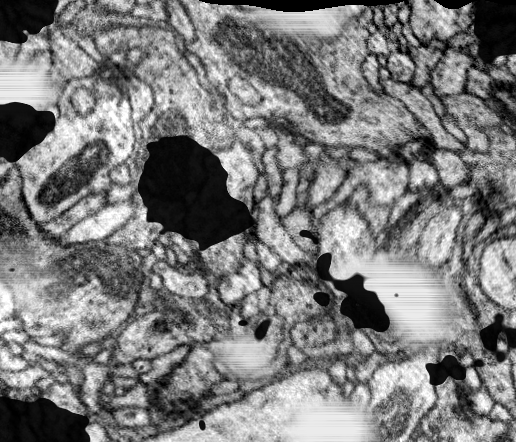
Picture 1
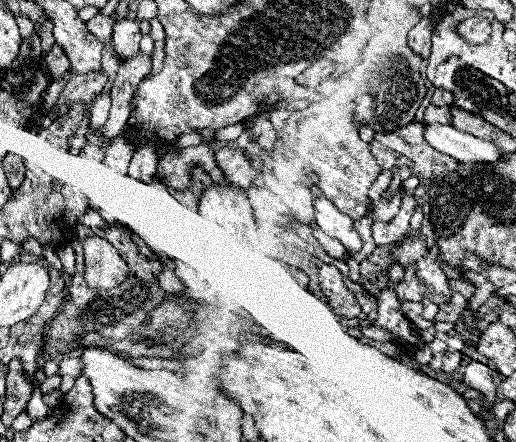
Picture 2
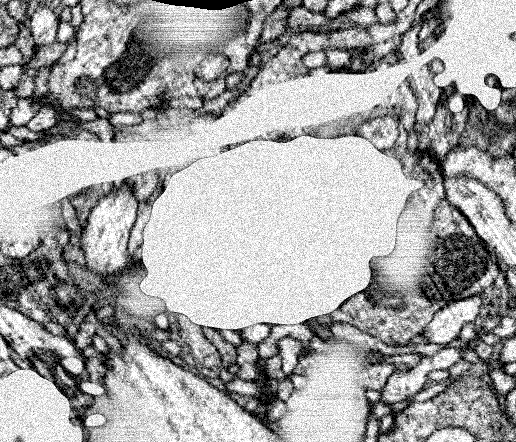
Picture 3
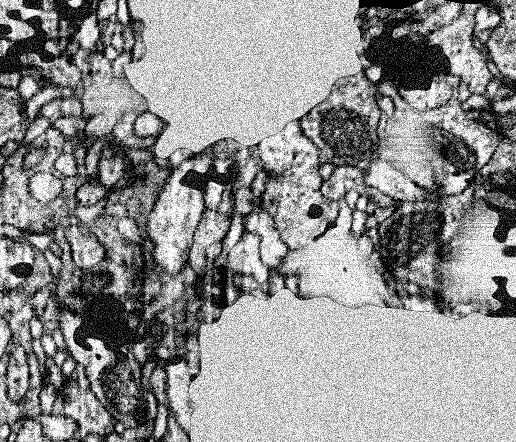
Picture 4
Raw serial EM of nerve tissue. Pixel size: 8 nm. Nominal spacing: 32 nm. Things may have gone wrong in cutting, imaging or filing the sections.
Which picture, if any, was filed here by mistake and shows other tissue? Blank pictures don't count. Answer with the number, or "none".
none

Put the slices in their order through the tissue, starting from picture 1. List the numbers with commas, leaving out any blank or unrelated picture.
1, 2, 3, 4

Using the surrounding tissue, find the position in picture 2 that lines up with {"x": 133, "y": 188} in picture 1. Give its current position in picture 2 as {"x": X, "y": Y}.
{"x": 430, "y": 116}

